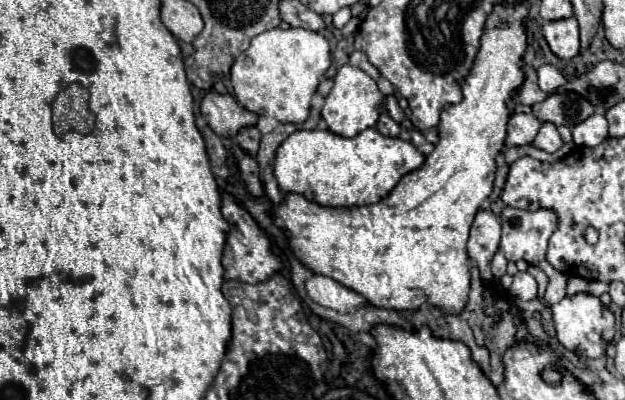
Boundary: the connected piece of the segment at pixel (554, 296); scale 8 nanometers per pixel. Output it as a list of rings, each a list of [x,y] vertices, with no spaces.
[[[542,260],[542,262],[536,264],[536,266],[538,266],[540,270],[544,270],[544,274],[546,274],[548,280],[550,280],[550,284],[548,284],[548,288],[546,288],[546,294],[544,294],[546,304],[552,306],[554,302],[560,302],[560,300],[566,296],[566,282],[568,282],[568,278],[566,278],[562,272],[554,270],[546,260]]]

